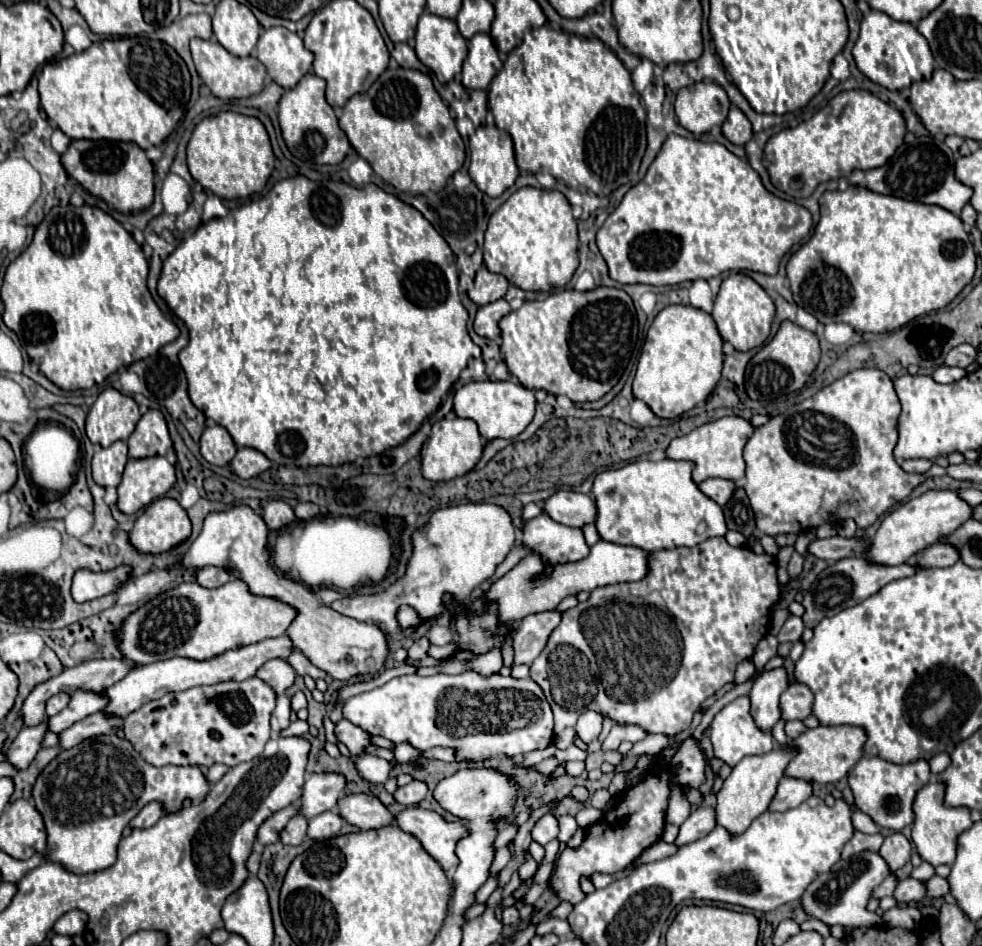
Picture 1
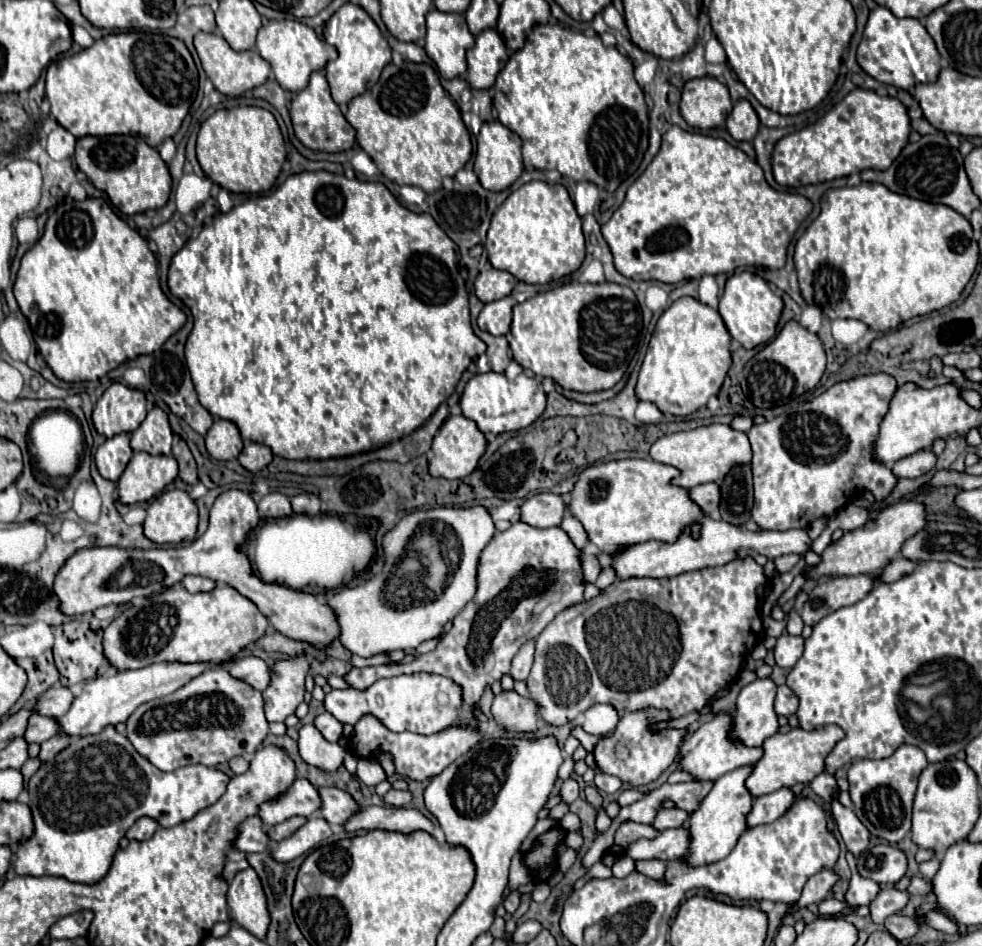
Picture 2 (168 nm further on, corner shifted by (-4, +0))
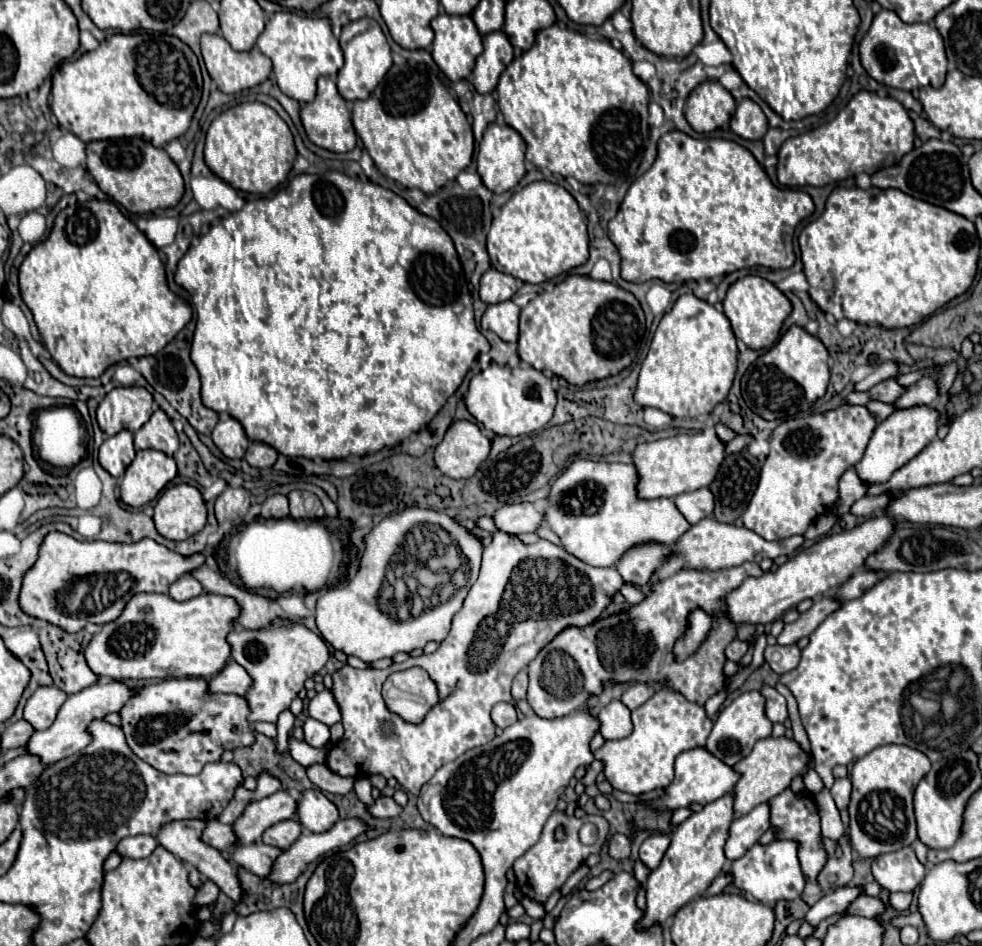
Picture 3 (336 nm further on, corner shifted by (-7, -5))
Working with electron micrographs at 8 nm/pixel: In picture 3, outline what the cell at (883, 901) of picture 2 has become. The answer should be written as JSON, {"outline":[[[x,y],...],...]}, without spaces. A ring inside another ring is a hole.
{"outline":[[[859,896],[847,910],[847,914],[855,916],[871,916],[877,918],[887,910],[887,906],[877,896]]]}

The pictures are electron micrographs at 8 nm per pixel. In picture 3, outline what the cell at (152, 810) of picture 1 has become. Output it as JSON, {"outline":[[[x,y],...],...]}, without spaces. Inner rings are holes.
{"outline":[[[139,834],[139,836],[127,836],[119,842],[117,852],[123,858],[145,858],[149,856],[157,846],[157,840],[149,834]]]}

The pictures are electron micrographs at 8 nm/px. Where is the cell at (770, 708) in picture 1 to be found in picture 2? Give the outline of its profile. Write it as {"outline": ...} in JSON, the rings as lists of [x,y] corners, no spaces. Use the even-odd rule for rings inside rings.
{"outline":[[[756,679],[754,683],[746,685],[738,699],[734,709],[730,711],[732,715],[732,731],[730,737],[736,743],[742,743],[746,747],[760,747],[760,743],[768,737],[772,737],[778,731],[778,717],[774,713],[774,697],[776,697],[776,685],[772,683],[772,679]]]}

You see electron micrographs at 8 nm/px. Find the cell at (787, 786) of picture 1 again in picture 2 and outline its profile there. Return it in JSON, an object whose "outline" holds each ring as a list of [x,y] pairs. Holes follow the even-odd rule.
{"outline":[[[780,789],[780,791],[774,791],[774,793],[754,799],[752,809],[746,815],[748,829],[776,821],[778,817],[784,815],[784,811],[788,811],[792,807],[792,803],[794,803],[794,795],[790,789]]]}

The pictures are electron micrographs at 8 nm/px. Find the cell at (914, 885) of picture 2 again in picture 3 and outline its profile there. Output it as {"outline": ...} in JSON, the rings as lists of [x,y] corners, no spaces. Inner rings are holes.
{"outline":[[[893,892],[891,894],[891,906],[897,910],[907,910],[911,900],[913,900],[911,892]]]}

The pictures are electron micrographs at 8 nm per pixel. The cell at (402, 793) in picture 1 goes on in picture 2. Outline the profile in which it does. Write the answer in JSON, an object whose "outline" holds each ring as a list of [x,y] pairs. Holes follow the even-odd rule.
{"outline":[[[390,789],[390,791],[384,795],[384,803],[390,805],[390,807],[406,807],[410,801],[412,801],[410,791],[396,791],[396,789]]]}

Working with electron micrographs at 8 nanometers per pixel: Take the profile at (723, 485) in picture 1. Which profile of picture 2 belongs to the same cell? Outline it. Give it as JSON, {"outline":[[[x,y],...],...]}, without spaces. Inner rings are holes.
{"outline":[[[702,483],[692,489],[688,489],[688,497],[706,513],[712,517],[720,517],[718,505],[720,505],[720,487],[716,483]]]}

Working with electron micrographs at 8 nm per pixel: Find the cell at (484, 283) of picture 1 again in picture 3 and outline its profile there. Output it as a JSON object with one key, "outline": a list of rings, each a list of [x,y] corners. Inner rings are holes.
{"outline":[[[495,268],[487,270],[481,278],[481,290],[479,290],[479,298],[485,304],[499,304],[509,300],[515,292],[517,292],[519,284],[513,276],[497,272]]]}

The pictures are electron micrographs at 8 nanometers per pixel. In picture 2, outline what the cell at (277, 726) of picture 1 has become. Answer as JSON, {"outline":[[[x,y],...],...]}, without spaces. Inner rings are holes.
{"outline":[[[296,655],[292,659],[278,659],[270,667],[270,683],[262,691],[264,711],[268,721],[284,721],[292,715],[298,703],[304,699],[304,677],[310,669],[308,655]]]}

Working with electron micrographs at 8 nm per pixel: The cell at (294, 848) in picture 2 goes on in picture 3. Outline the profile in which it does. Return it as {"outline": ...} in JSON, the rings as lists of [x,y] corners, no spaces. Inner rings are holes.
{"outline":[[[253,842],[253,844],[235,848],[231,854],[231,860],[235,860],[237,866],[245,866],[253,874],[267,876],[267,872],[271,872],[271,864],[275,864],[275,856],[279,856],[279,852],[283,852],[283,850],[263,844],[263,842]]]}

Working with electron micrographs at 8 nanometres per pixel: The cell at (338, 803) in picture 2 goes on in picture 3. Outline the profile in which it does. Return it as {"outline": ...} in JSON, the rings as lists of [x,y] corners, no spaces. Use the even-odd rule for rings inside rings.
{"outline":[[[307,790],[299,800],[297,818],[309,832],[327,832],[339,820],[339,810],[321,790]]]}

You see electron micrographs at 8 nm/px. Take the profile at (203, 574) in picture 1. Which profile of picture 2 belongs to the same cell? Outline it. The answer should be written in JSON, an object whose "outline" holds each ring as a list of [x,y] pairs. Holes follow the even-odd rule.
{"outline":[[[186,575],[182,579],[182,587],[190,593],[200,593],[200,591],[212,591],[214,589],[214,581],[208,577],[200,577],[200,575]]]}

